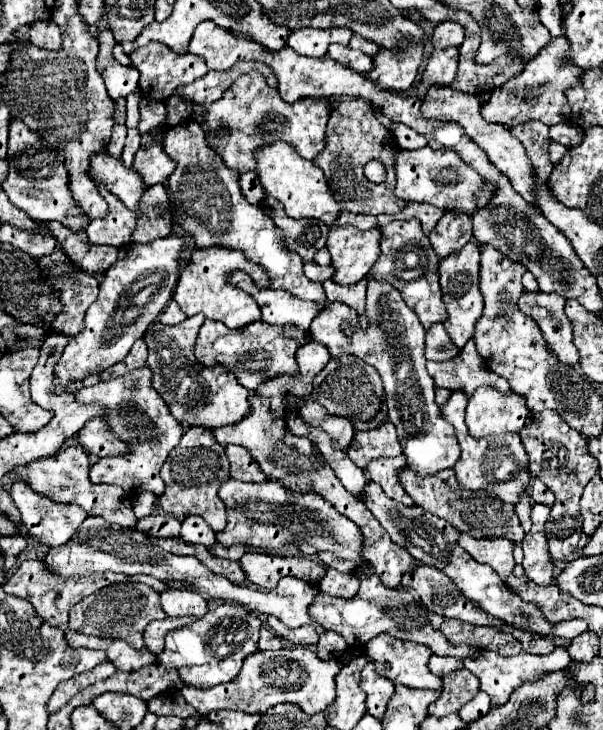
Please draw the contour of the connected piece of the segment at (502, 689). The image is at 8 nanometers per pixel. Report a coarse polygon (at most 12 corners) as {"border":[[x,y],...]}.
{"border":[[482,650],[464,666],[480,680],[490,706],[506,704],[524,682],[564,670],[572,658],[520,652],[504,658]]}

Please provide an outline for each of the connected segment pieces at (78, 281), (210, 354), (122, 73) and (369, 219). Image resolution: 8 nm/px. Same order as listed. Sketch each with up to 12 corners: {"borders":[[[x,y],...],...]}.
{"borders":[[[56,248],[40,258],[64,312],[54,330],[68,336],[98,296],[102,276],[80,274]],[[206,320],[202,366],[224,366],[250,392],[296,374],[298,342],[282,326],[228,330]],[[98,28],[98,70],[110,98],[124,98],[138,86],[132,66],[112,58],[110,28]],[[350,214],[338,220],[340,226],[352,224],[360,230],[376,228],[376,218]]]}

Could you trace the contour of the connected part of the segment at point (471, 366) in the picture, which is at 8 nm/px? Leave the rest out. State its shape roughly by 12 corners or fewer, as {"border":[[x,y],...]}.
{"border":[[474,340],[456,358],[426,362],[438,388],[472,396],[480,386],[510,390],[480,358]]}

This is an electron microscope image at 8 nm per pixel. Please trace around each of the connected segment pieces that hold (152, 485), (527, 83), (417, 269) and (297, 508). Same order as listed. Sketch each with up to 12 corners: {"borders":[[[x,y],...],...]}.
{"borders":[[[144,366],[132,378],[82,388],[84,404],[132,454],[100,458],[90,482],[162,496],[160,468],[184,428],[152,390]],[[552,38],[524,74],[492,90],[484,120],[518,126],[568,122],[564,88],[582,70],[560,66],[568,40]],[[416,220],[378,226],[370,276],[392,284],[424,330],[446,322],[438,256]],[[226,480],[216,536],[272,552],[308,542],[362,562],[360,530],[316,494]]]}

